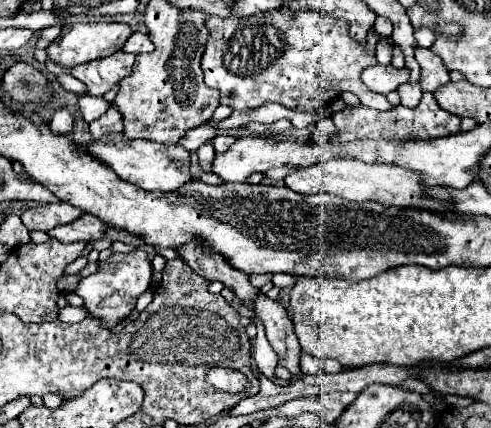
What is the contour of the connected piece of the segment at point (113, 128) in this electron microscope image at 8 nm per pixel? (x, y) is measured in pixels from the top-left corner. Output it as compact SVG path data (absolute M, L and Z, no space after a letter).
M111 103L109 109L107 109L107 113L103 113L99 119L91 121L89 129L91 129L91 137L93 137L93 139L101 139L101 137L107 135L107 133L123 131L123 117L121 117L121 113L119 113L119 111L113 107L113 103Z

